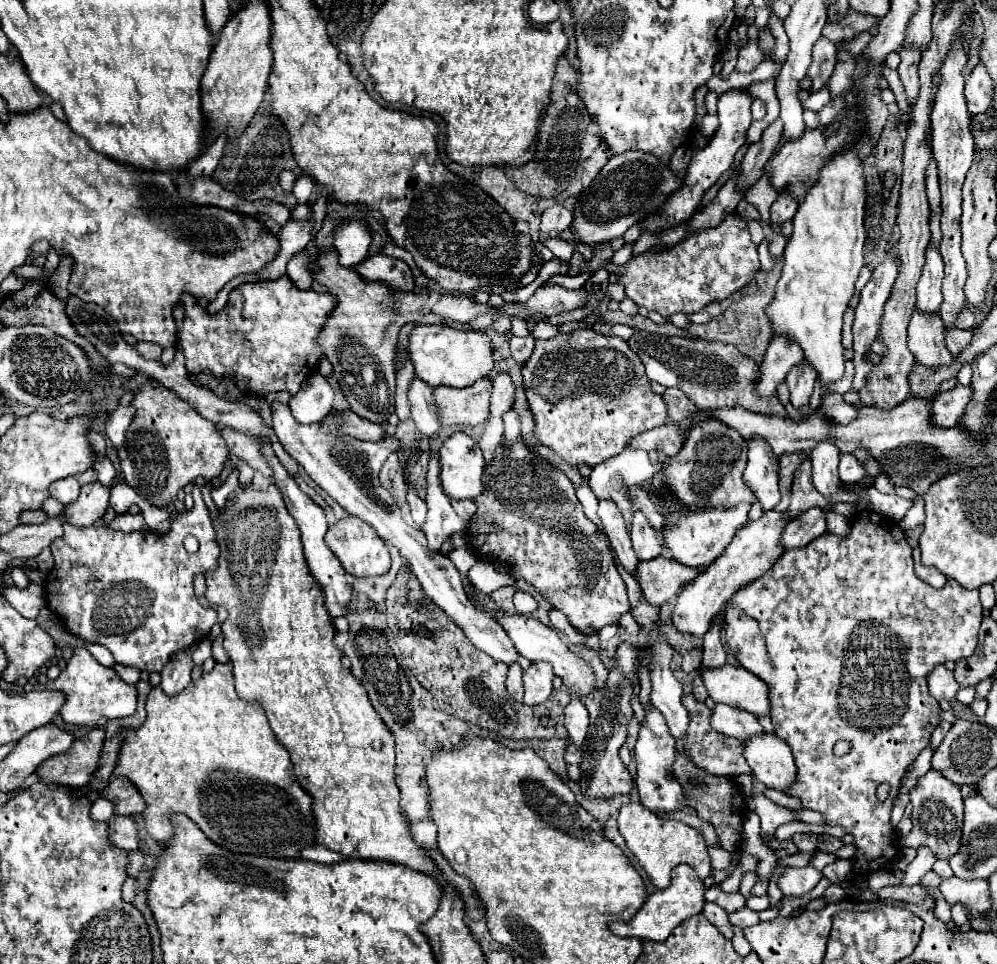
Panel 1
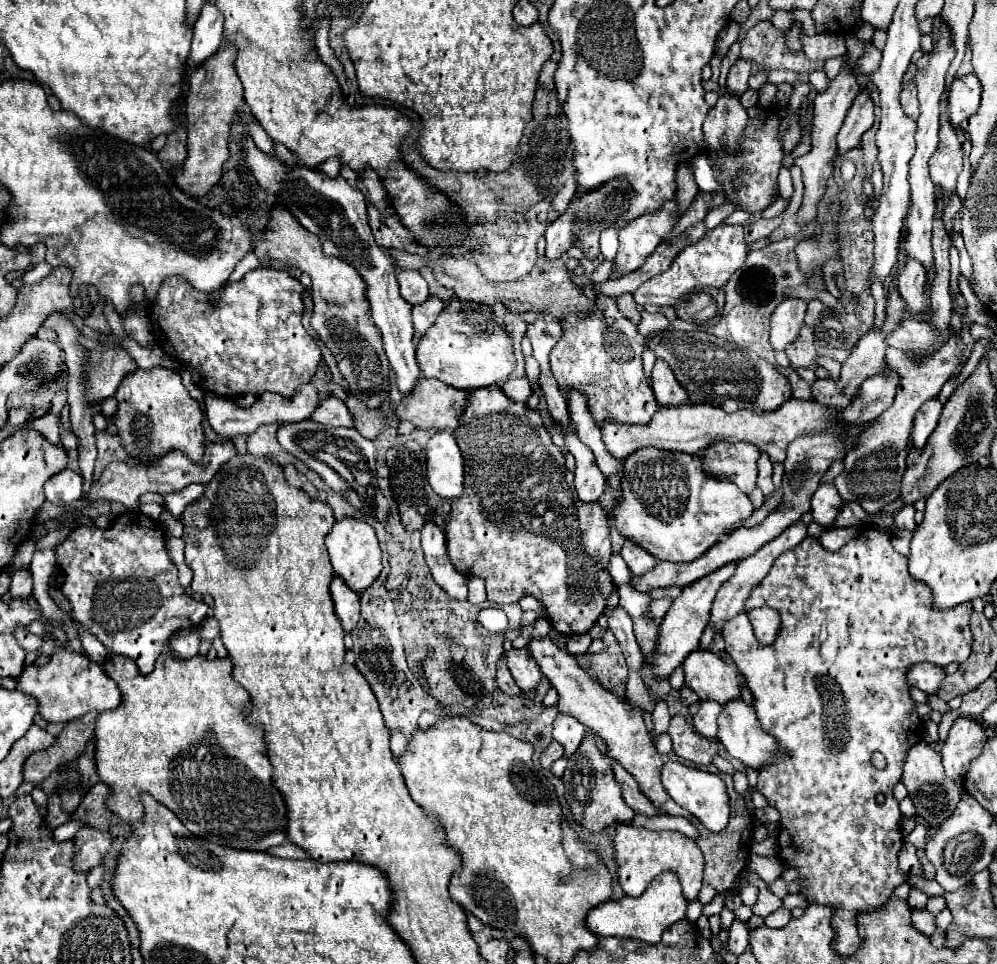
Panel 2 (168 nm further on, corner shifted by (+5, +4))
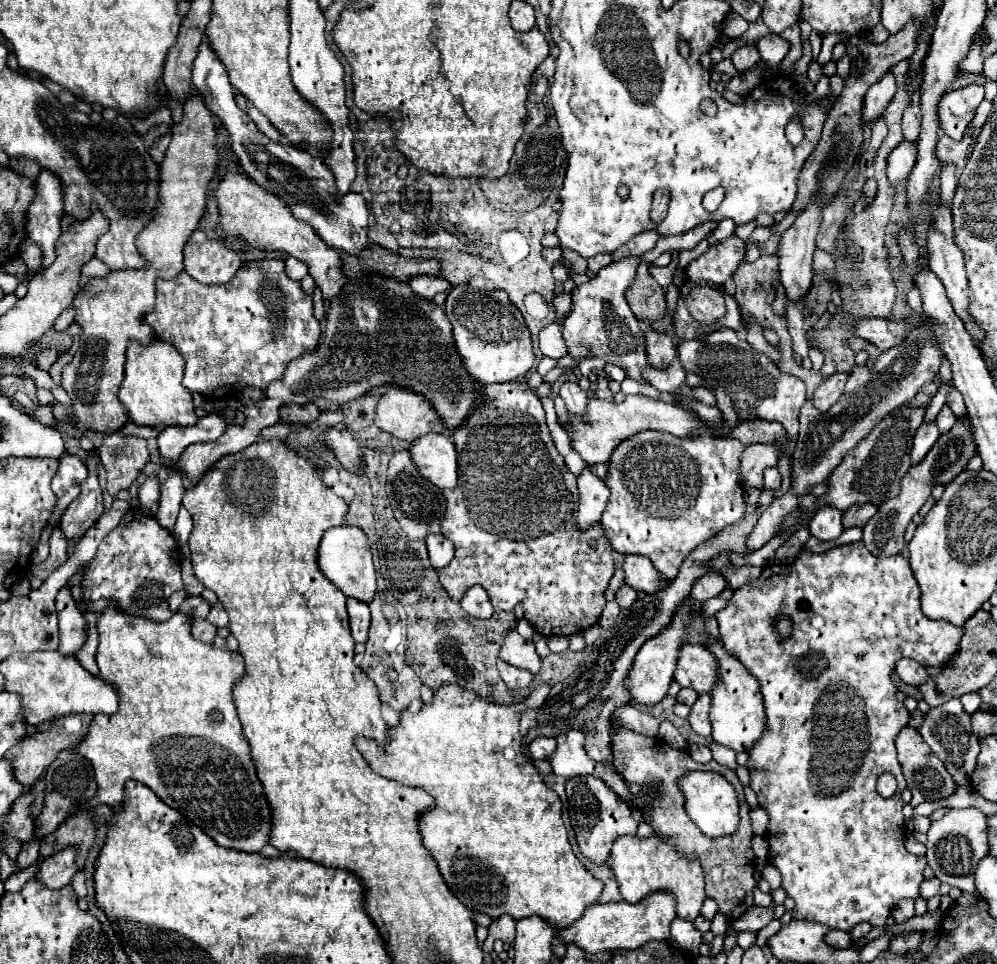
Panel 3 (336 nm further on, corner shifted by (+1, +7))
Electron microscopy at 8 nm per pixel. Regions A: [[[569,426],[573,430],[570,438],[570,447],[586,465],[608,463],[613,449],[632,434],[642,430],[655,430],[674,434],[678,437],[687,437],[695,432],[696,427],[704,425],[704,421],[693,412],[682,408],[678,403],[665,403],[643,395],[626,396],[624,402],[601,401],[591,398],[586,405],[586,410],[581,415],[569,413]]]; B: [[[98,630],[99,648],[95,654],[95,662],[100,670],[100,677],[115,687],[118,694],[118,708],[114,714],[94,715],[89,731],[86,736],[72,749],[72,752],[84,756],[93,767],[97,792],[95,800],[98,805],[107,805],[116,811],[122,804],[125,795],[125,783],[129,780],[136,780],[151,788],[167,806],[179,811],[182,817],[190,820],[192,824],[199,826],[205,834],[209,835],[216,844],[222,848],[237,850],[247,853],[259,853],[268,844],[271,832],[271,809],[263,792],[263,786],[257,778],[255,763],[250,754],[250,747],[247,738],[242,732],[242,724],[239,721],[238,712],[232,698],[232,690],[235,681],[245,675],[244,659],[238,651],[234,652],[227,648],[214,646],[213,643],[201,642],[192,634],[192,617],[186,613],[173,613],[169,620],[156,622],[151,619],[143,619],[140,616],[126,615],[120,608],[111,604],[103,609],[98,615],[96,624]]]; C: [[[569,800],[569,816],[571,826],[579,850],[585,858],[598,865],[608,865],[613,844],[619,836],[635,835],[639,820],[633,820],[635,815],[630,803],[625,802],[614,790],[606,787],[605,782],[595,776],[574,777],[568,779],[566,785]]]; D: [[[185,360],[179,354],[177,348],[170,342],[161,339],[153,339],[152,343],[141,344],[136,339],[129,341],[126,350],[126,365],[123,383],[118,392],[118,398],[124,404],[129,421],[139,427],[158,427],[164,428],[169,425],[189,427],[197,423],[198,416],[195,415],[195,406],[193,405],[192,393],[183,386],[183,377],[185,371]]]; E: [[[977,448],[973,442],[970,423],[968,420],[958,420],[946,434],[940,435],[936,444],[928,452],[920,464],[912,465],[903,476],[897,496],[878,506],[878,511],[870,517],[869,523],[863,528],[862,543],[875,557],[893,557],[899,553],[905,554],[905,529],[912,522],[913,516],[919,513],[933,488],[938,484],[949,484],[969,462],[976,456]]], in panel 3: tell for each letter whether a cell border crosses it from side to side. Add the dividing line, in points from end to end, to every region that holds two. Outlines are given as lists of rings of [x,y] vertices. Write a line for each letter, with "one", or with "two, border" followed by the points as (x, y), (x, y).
A: one
B: one
C: one
D: one
E: one

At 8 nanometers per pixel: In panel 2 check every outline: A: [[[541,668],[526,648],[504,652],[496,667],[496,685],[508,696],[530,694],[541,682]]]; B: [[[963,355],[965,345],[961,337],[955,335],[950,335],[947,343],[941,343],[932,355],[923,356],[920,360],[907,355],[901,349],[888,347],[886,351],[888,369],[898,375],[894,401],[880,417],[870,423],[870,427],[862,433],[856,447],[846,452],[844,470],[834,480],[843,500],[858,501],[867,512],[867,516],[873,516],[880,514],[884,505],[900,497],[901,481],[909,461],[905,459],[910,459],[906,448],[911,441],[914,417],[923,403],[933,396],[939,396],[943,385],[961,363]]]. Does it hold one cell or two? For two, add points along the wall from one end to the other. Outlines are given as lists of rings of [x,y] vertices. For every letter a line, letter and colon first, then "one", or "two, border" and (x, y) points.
A: two, border (504, 655), (514, 683), (522, 693)
B: one

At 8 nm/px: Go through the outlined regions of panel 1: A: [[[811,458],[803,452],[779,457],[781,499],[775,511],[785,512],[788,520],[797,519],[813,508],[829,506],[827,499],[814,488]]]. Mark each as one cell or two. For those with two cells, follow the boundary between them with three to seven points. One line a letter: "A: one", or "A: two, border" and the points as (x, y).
A: two, border (807, 455), (793, 472), (790, 486), (790, 501), (785, 511)

